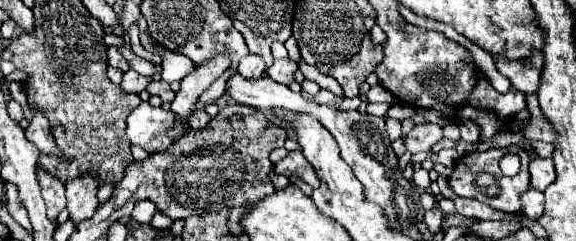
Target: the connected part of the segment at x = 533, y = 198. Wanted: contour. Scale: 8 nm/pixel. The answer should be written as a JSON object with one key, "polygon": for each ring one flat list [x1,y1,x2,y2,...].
{"polygon":[[531,188,529,192,525,192,525,196,521,196,521,200,523,200,523,214,529,216,531,220,537,220,543,214,543,206,545,206,543,192]]}

